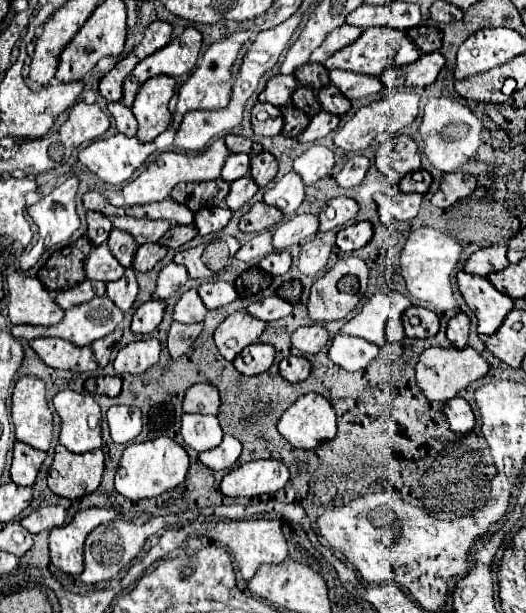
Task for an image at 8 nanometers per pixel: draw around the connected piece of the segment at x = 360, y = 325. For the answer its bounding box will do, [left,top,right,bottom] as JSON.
[340,293,394,347]

